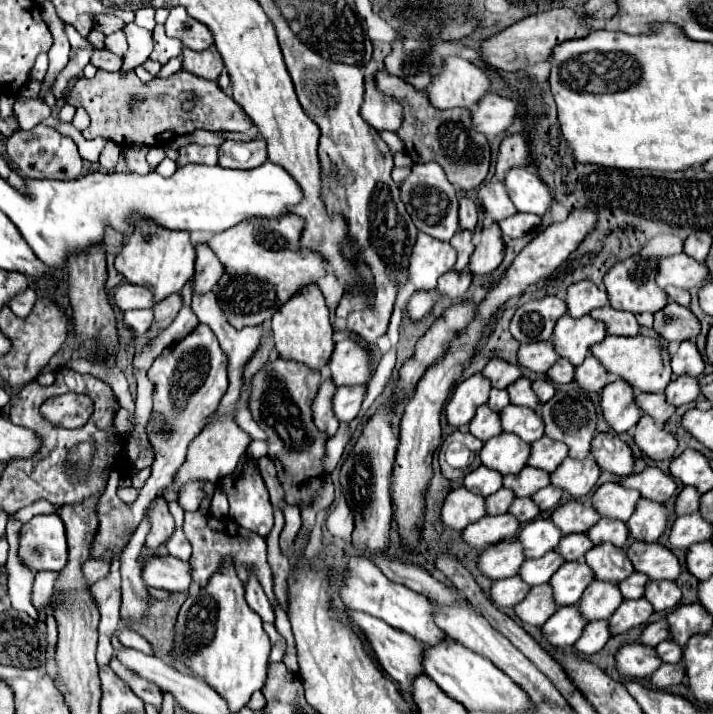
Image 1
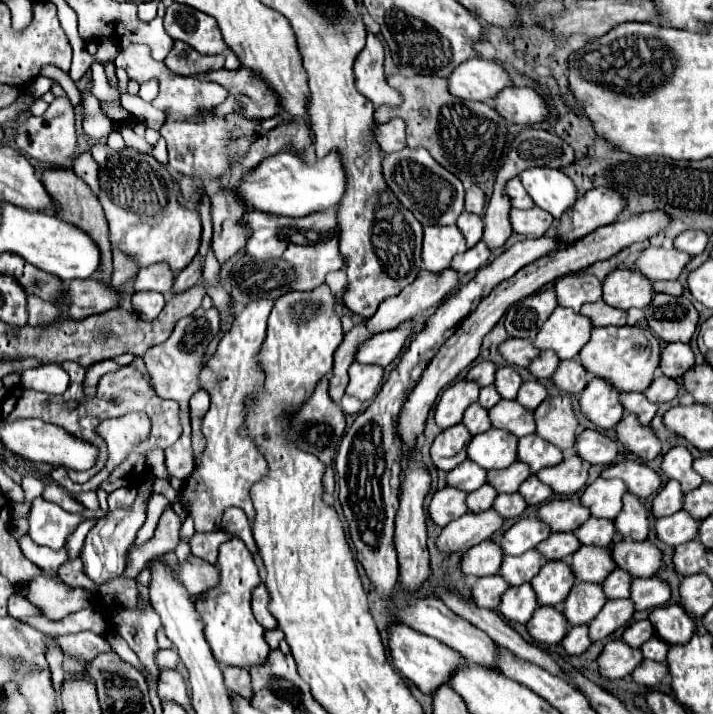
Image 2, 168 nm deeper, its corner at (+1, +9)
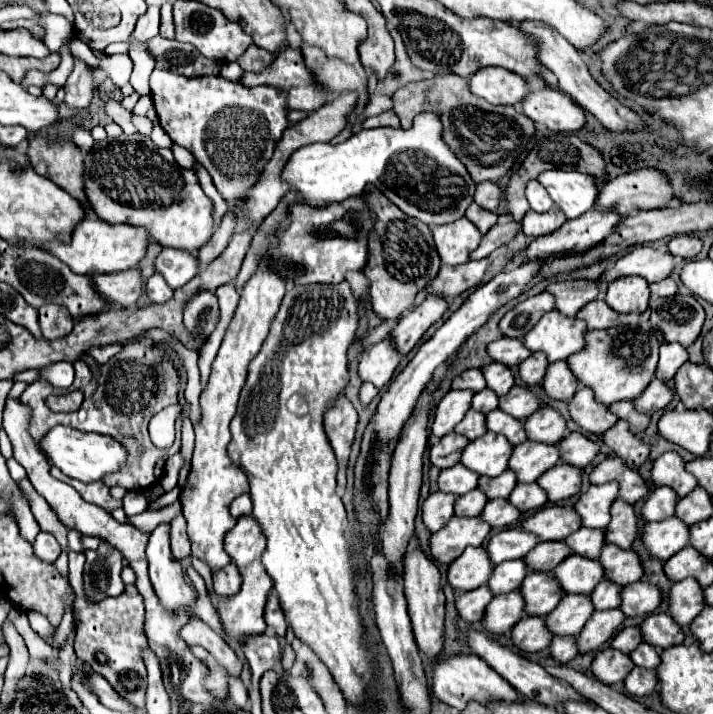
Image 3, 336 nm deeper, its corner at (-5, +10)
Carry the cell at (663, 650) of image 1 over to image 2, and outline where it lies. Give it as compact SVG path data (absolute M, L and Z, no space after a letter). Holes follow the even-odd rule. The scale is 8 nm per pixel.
M652 637L652 641L644 643L640 649L642 649L642 655L644 659L652 659L652 661L658 661L658 663L664 663L664 657L668 655L668 643L660 641L660 637Z

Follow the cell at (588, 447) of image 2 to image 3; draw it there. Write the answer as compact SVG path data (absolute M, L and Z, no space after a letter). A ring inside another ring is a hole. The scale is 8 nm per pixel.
M570 432L568 436L564 436L558 442L558 450L562 452L562 462L572 464L576 468L584 468L596 458L600 448L598 448L598 444L588 440L584 434Z

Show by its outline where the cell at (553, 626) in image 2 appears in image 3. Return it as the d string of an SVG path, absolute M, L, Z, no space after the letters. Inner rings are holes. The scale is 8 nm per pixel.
M538 616L522 618L518 624L514 624L514 628L510 632L510 640L524 654L534 654L534 652L546 650L552 638L554 636L550 636L550 630L546 628L544 618L538 618Z

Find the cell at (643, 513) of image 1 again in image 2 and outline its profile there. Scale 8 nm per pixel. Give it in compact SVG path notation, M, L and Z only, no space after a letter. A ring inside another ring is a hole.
M626 493L622 501L624 501L624 507L622 507L620 515L614 519L616 531L624 539L634 539L634 541L646 539L648 531L650 531L646 505L632 493Z

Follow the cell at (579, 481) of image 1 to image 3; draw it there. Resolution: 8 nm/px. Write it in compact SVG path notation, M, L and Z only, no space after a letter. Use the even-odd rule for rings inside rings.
M564 462L550 468L550 472L544 472L536 482L542 490L546 490L548 502L552 502L552 504L578 494L580 484L582 484L580 470L570 464L564 464Z

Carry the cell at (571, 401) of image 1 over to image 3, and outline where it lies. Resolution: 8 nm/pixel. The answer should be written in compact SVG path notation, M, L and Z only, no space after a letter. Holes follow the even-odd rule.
M538 408L526 418L524 430L528 440L540 444L558 444L566 434L566 420L554 408Z

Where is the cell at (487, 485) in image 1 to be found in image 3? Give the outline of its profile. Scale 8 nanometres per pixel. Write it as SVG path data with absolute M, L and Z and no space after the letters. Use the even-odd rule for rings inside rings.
M456 464L452 468L440 470L438 476L438 490L440 492L450 492L456 496L462 496L478 486L478 474L464 468L462 464Z

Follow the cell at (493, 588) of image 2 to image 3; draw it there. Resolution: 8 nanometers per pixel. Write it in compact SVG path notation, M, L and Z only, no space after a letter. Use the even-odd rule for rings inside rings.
M488 586L470 590L470 592L462 592L462 594L456 596L458 616L468 624L476 624L476 622L482 620L484 610L486 610L490 600L492 600L492 594L490 594Z

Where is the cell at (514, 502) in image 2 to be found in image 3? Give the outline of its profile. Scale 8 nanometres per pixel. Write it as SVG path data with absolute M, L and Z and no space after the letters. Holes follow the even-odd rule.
M498 498L498 500L490 500L486 504L486 508L482 510L482 520L488 522L492 528L506 528L510 524L514 524L520 516L520 510L514 508L508 500Z

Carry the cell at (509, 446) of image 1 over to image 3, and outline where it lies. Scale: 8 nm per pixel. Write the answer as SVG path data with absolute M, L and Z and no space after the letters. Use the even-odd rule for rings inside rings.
M486 432L484 436L472 440L462 450L460 464L478 472L480 476L494 478L494 476L500 476L500 472L508 468L512 448L514 446L510 446L504 436Z

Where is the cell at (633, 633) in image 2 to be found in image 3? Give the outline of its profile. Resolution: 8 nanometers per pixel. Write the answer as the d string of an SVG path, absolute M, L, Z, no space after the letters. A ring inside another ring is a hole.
M624 628L624 630L620 630L620 632L612 638L610 646L612 646L614 650L620 650L620 652L624 652L624 654L630 654L640 642L642 642L642 638L640 638L640 630L638 630L638 628Z

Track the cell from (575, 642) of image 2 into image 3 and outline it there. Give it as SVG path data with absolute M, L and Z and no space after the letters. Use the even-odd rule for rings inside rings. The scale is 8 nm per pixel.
M556 636L556 640L550 642L550 656L556 660L556 664L566 664L568 660L576 658L576 640L572 636Z

